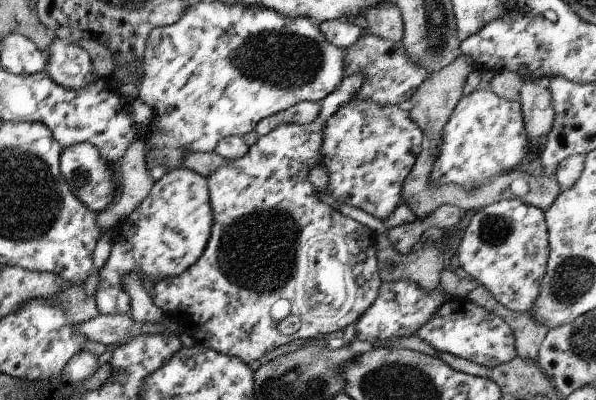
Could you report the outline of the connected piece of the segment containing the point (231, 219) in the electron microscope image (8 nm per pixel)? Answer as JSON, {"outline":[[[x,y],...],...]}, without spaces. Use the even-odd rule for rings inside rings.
{"outline":[[[355,74],[346,77],[327,97],[321,101],[321,109],[318,116],[310,124],[279,124],[271,133],[261,136],[256,143],[249,146],[248,152],[240,158],[230,160],[230,162],[218,167],[211,175],[208,175],[208,189],[213,189],[213,213],[217,213],[217,225],[212,225],[213,241],[209,242],[209,249],[204,249],[204,255],[200,257],[185,273],[181,276],[158,280],[155,283],[146,284],[150,291],[154,305],[162,309],[171,321],[187,335],[193,337],[196,345],[201,345],[215,350],[226,356],[241,358],[243,361],[255,361],[261,355],[268,351],[273,351],[279,347],[279,343],[287,343],[287,339],[313,339],[331,333],[339,329],[344,329],[347,325],[353,323],[365,310],[375,301],[380,285],[381,276],[378,272],[378,259],[376,251],[378,239],[376,232],[369,229],[366,225],[355,221],[352,217],[347,217],[339,210],[329,206],[327,203],[319,200],[319,191],[310,182],[309,172],[317,165],[321,165],[321,148],[324,142],[325,124],[329,119],[339,111],[341,106],[351,102],[355,98],[357,90],[361,87],[363,76]],[[291,315],[297,315],[301,319],[299,329],[289,337],[285,337],[279,331],[279,323]]]}

